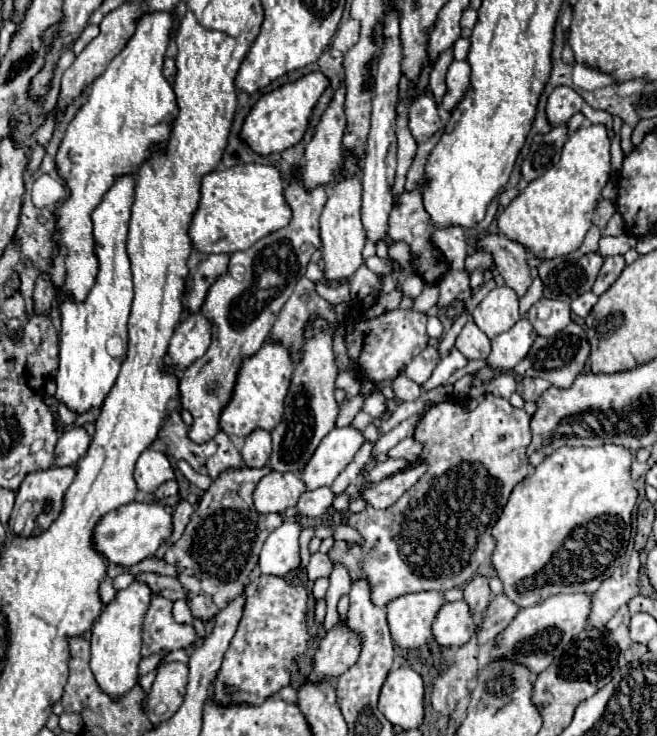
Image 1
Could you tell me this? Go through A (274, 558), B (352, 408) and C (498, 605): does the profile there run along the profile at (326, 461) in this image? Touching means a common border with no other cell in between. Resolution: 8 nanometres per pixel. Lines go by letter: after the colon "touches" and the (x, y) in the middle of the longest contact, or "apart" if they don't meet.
A: apart
B: touches (343, 426)
C: apart

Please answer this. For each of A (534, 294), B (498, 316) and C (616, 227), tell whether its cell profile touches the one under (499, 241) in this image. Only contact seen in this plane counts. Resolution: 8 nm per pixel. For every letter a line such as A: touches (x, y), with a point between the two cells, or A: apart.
A: touches (527, 289)
B: touches (513, 290)
C: apart

